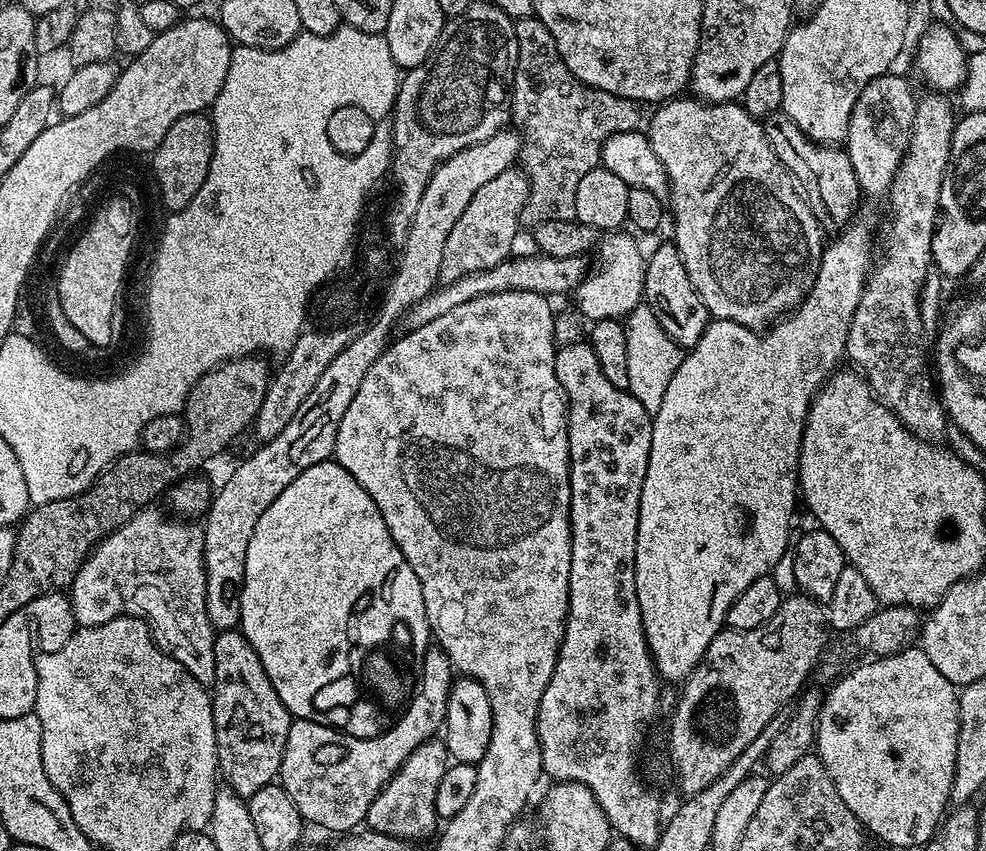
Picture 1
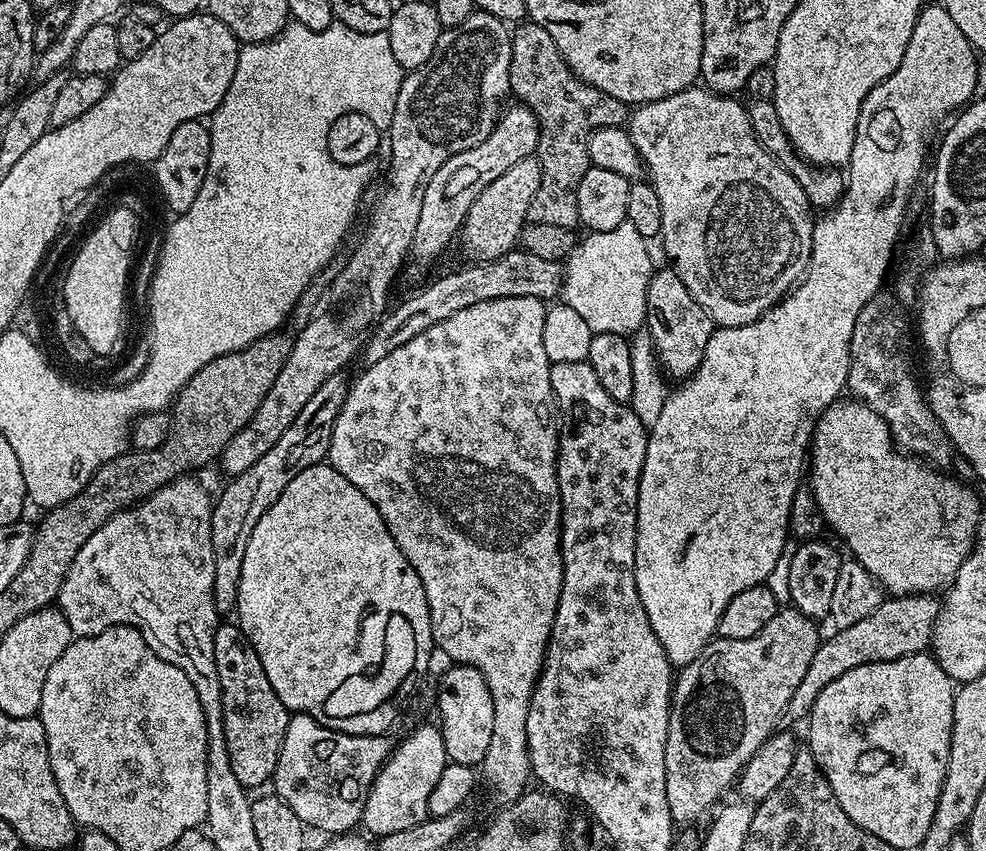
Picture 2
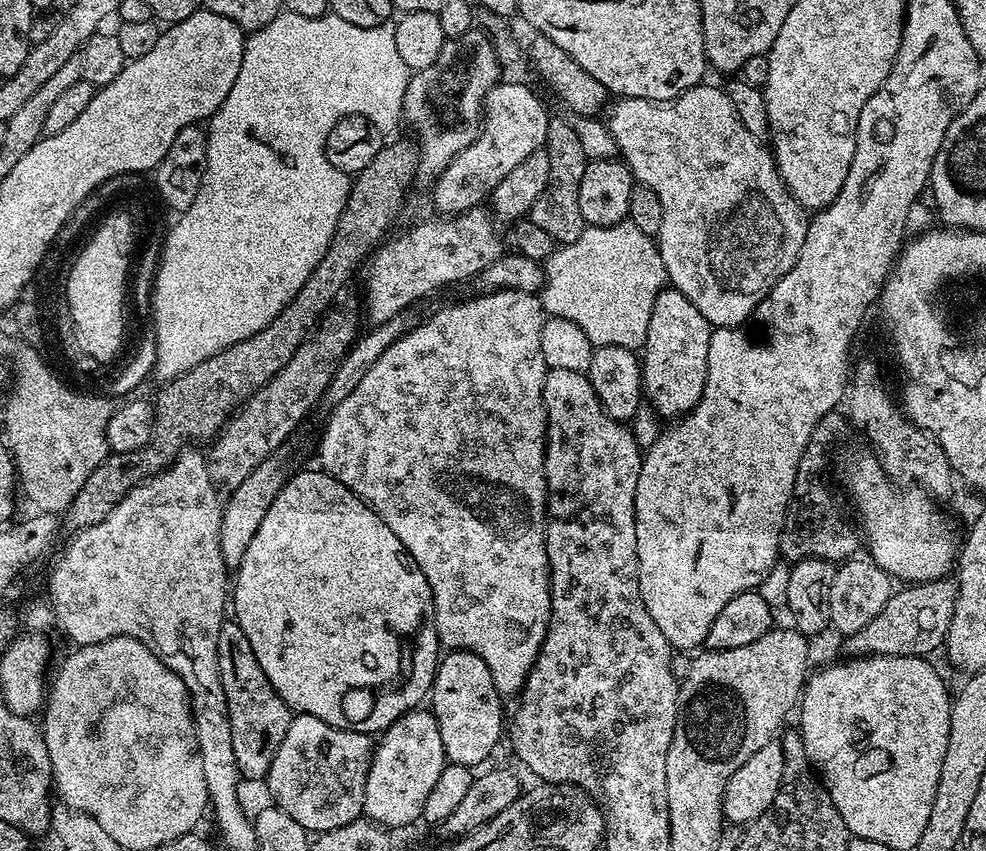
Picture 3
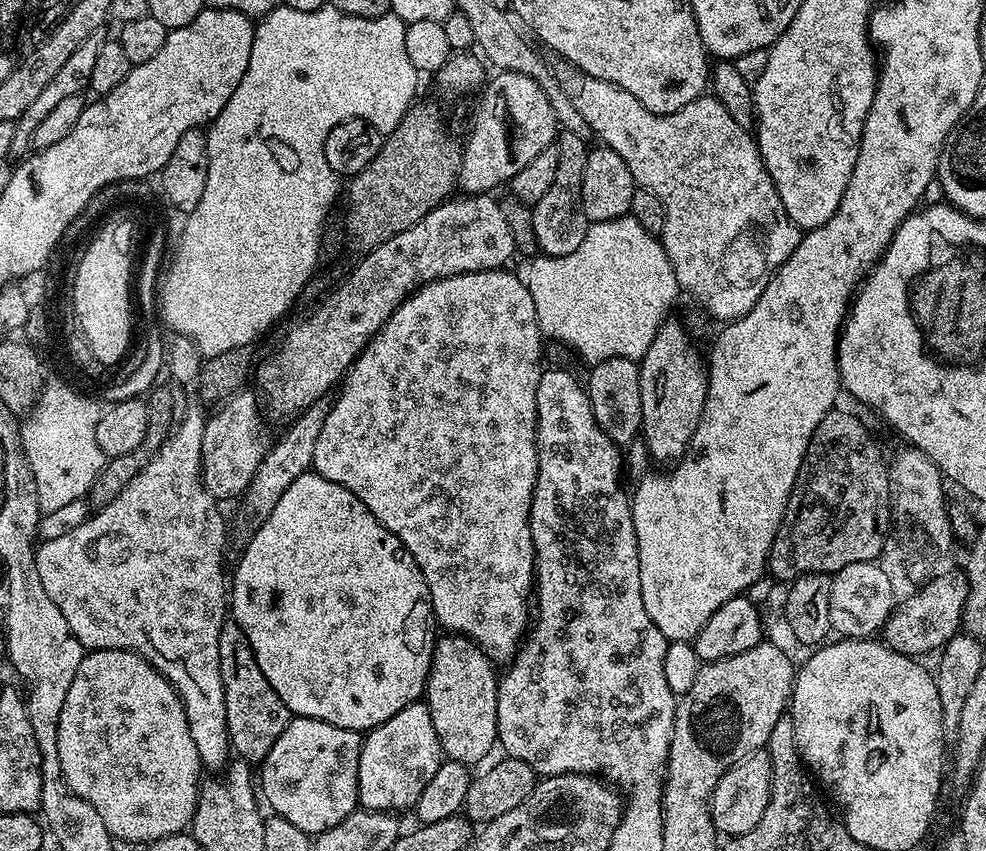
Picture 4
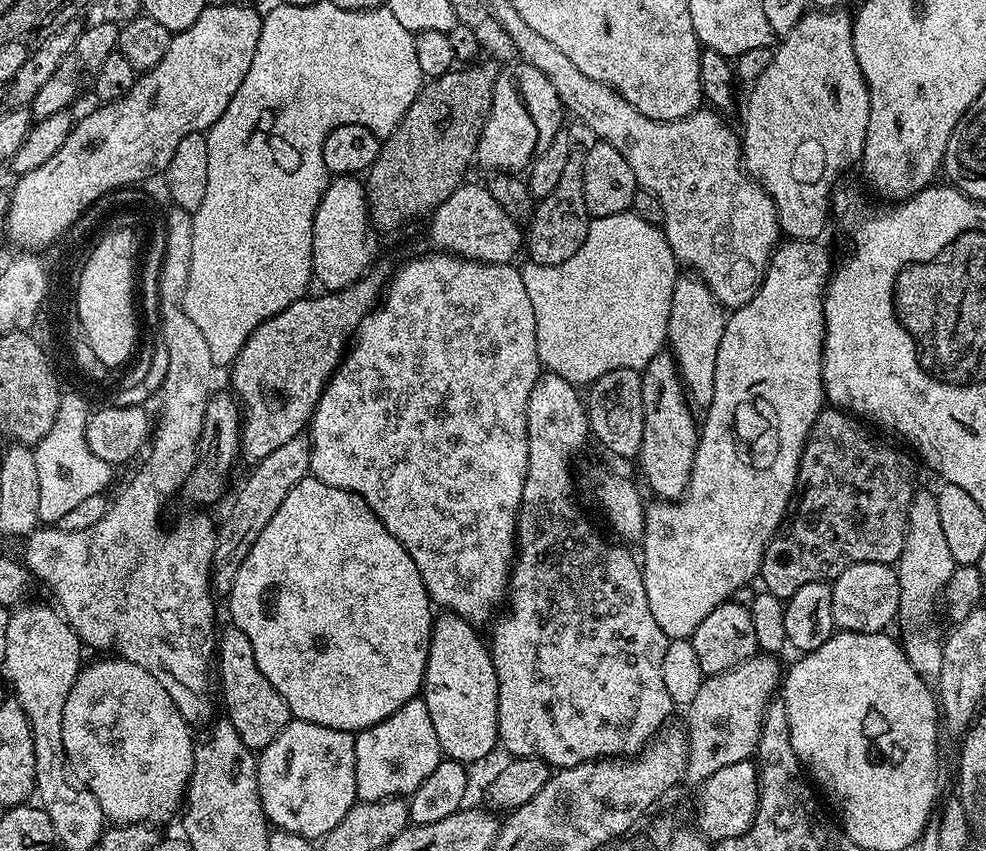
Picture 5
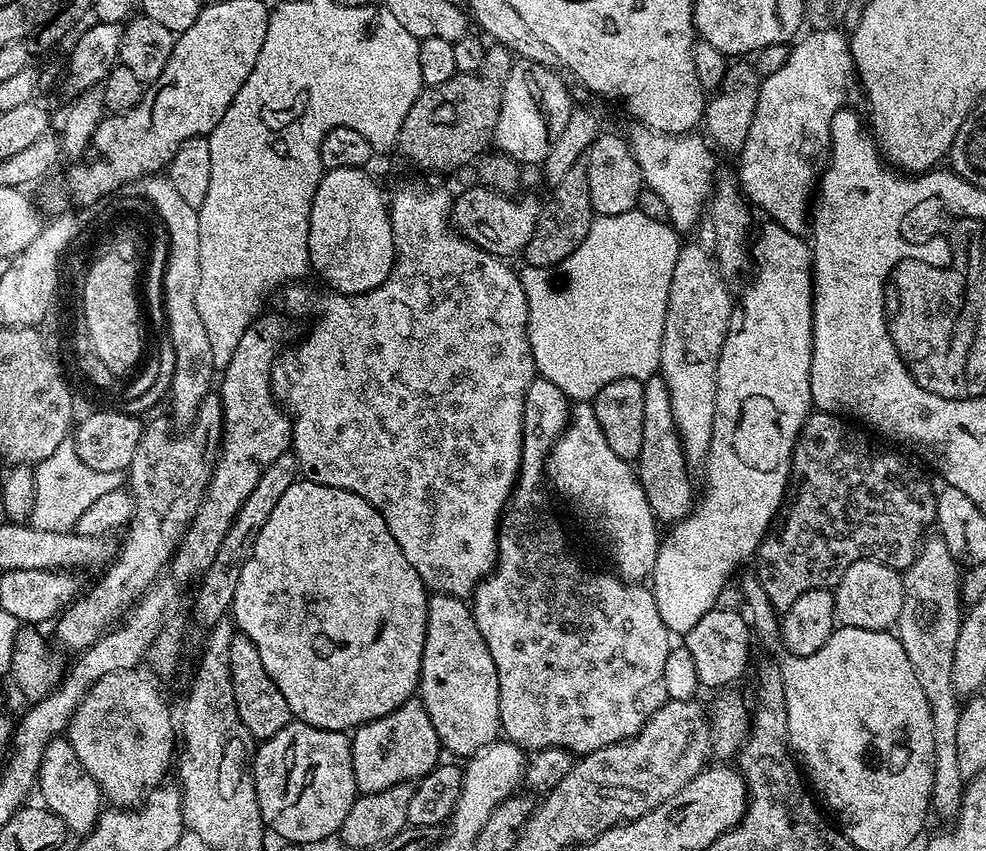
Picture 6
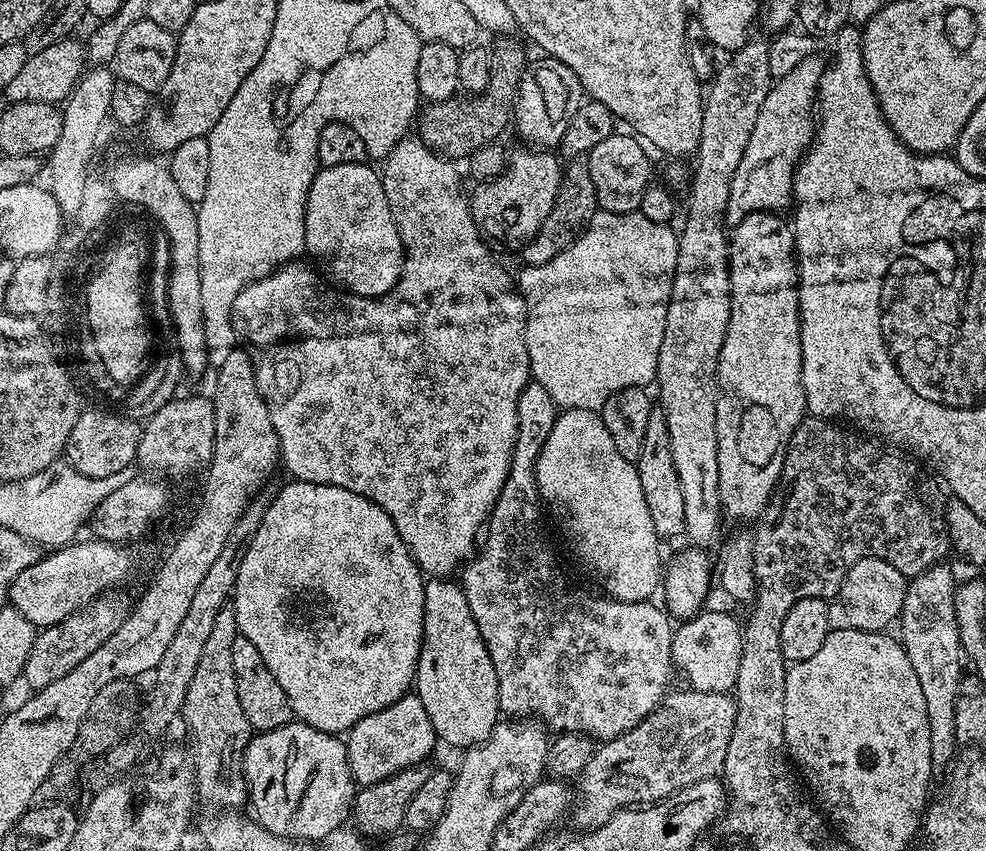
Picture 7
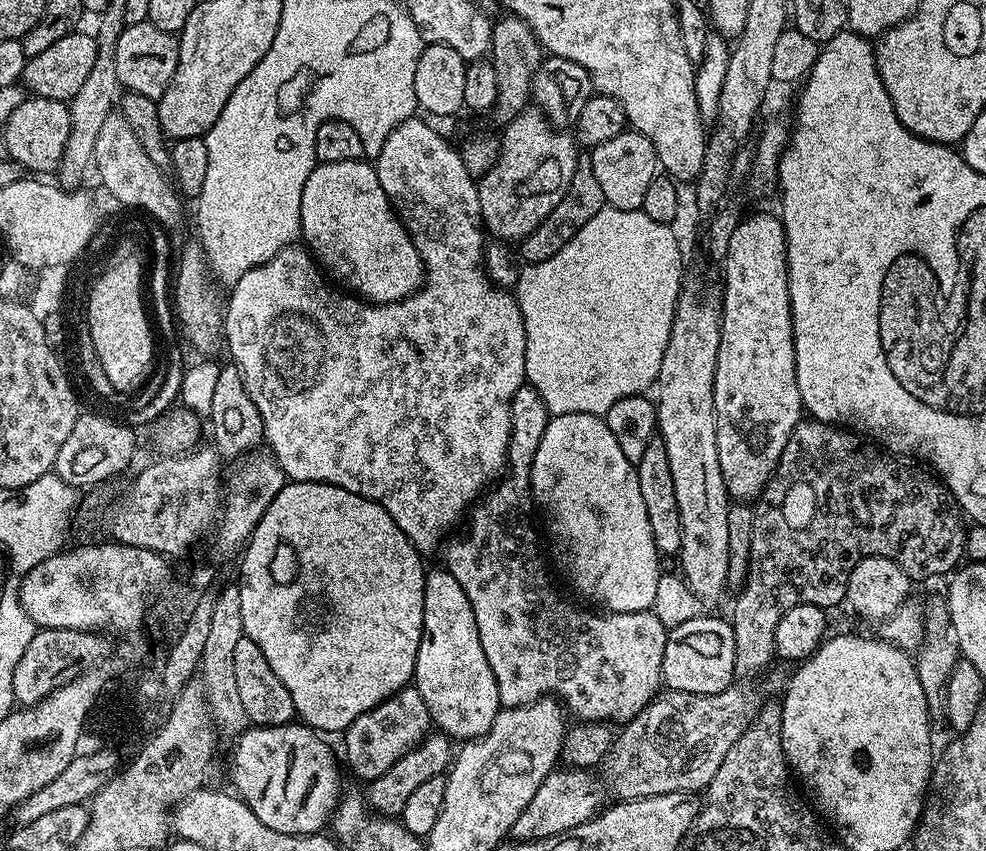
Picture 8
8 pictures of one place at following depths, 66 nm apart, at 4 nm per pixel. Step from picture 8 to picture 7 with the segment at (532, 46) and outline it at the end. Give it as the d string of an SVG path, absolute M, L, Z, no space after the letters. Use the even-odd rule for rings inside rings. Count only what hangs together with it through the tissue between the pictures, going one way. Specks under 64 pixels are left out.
M515 35L496 36L493 44L490 44L492 57L490 58L490 86L487 92L460 94L451 100L439 100L436 104L428 104L419 113L418 139L427 148L433 148L435 152L447 156L453 162L460 162L472 156L474 150L487 144L497 143L501 139L500 135L507 128L509 131L514 120L520 75L529 63L523 46L516 39Z

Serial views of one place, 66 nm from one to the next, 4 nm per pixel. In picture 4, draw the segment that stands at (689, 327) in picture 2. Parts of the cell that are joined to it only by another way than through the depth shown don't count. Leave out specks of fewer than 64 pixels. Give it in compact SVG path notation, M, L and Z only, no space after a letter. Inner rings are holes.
M669 318L660 325L654 342L650 342L650 350L646 350L638 365L642 439L646 442L653 461L675 462L688 449L690 438L704 409L708 393L705 361L702 356L700 360L687 330L675 318Z

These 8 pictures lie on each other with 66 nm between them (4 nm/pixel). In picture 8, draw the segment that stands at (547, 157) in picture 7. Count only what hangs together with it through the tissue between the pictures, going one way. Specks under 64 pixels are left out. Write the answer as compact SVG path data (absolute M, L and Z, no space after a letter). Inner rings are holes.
M525 110L515 116L509 124L503 125L499 133L500 153L498 162L485 176L479 177L476 189L480 199L480 217L484 220L484 227L489 233L492 232L497 241L519 242L525 236L529 236L536 227L562 202L562 194L570 186L574 178L576 161L578 159L578 144L567 131L550 127L548 117L539 110Z

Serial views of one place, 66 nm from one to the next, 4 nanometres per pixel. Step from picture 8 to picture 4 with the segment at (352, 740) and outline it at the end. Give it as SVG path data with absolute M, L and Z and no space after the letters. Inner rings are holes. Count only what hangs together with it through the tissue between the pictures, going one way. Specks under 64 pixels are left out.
M427 703L407 704L394 718L382 722L363 737L358 758L358 804L371 812L401 814L415 809L426 782L442 762L438 734Z

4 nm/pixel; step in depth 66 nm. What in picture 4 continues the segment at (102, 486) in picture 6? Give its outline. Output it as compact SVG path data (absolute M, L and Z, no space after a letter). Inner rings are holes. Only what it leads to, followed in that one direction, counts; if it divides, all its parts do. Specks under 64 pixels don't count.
M55 387L44 396L36 416L21 423L20 437L26 458L30 458L41 513L46 514L75 500L85 499L92 489L106 463L105 454L98 446L95 420L96 408L93 404L72 395L65 388Z

